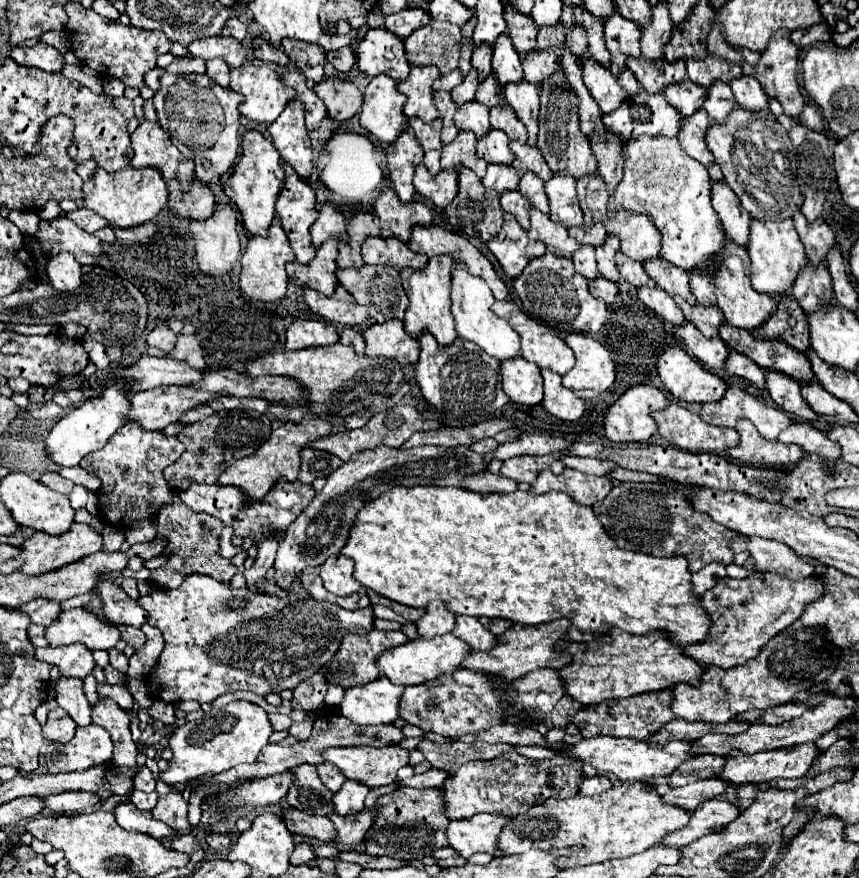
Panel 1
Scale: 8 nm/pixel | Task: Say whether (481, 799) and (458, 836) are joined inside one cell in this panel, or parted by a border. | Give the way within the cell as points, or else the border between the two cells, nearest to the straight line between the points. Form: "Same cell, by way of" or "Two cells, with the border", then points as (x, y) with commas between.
Two cells, with the border (452, 820), (465, 820), (477, 816), (481, 813), (488, 813), (493, 815), (509, 814), (516, 816)

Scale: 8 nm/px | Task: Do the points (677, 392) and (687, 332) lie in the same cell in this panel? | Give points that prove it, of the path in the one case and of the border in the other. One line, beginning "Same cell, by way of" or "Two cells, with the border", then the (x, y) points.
Two cells, with the border (682, 345), (687, 349), (690, 356), (701, 362), (708, 370), (719, 373)

